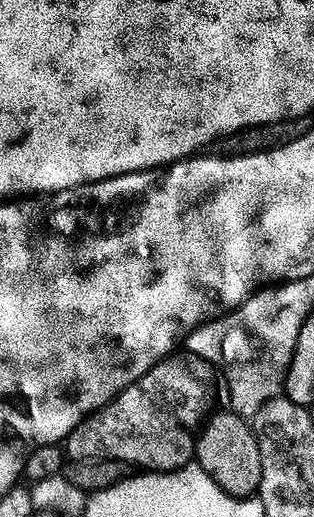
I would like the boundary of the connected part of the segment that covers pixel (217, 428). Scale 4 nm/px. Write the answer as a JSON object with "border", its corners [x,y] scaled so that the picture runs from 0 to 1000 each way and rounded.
{"border":[[[713,789],[707,797],[678,795],[640,822],[618,851],[618,890],[713,946],[723,956],[742,956],[752,963],[787,963],[812,957],[828,946],[828,923],[834,921],[831,876],[822,870],[812,830],[793,814],[768,803]]]}

